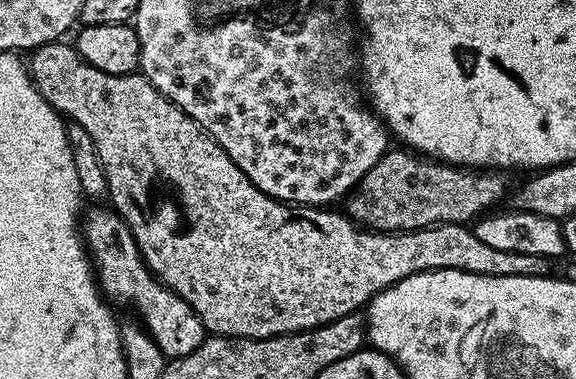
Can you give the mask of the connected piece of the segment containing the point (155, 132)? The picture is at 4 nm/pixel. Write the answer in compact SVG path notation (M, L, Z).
M54 42L32 49L30 56L33 57L28 57L27 67L29 75L33 77L33 84L39 90L39 94L43 94L46 102L66 121L83 126L83 130L87 130L87 134L91 134L91 142L95 142L97 157L109 183L108 199L111 201L113 211L124 220L125 225L131 230L131 234L141 251L141 257L145 259L145 264L152 270L154 277L160 280L162 284L166 284L179 298L185 300L187 306L191 306L191 310L201 319L206 333L214 336L242 336L243 338L262 340L272 336L290 336L292 332L306 332L364 309L369 301L383 289L390 288L403 278L431 270L457 269L467 273L487 274L491 277L535 277L550 273L549 264L551 262L548 257L492 249L490 245L485 245L484 242L480 241L476 231L466 225L441 224L425 228L423 231L399 233L371 232L369 229L354 224L348 215L342 214L340 211L338 211L339 213L333 212L337 210L326 210L321 206L294 206L271 198L267 194L263 194L263 190L259 190L259 186L255 186L255 182L251 182L251 178L247 178L247 174L243 174L243 170L239 170L239 166L235 166L235 162L231 162L231 158L227 158L227 150L223 150L223 146L216 144L190 116L183 114L183 110L179 110L179 106L175 106L175 102L171 102L163 94L159 94L159 90L155 90L155 86L151 86L147 77L137 72L128 72L122 76L107 74L87 63L77 53L77 49L72 43L65 43Z

